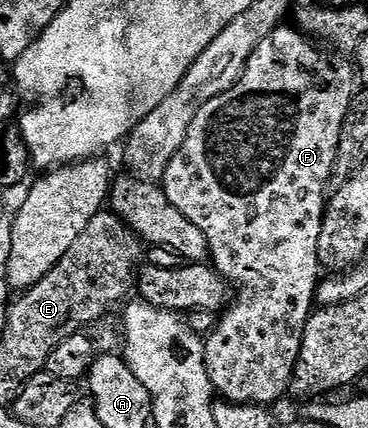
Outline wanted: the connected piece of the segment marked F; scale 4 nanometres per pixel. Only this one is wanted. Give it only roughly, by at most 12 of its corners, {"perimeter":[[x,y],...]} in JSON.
{"perimeter":[[282,25],[163,180],[241,300],[222,400],[290,390],[351,102]]}

